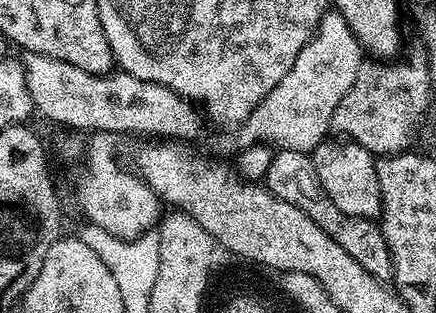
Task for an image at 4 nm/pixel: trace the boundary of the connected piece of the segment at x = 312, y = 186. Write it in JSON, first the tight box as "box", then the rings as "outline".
{"box":[263,148,393,282],"outline":[[[286,148],[274,151],[271,166],[267,166],[265,171],[263,184],[271,194],[275,194],[283,202],[291,202],[291,206],[299,206],[299,210],[303,210],[303,214],[310,216],[328,236],[335,238],[335,242],[339,242],[339,246],[343,246],[343,250],[347,250],[347,254],[351,254],[351,258],[355,258],[355,262],[359,262],[359,266],[363,266],[367,274],[376,276],[382,282],[390,279],[393,263],[380,227],[372,220],[348,216],[346,212],[340,212],[335,205],[330,204],[315,174],[310,153]]]}

